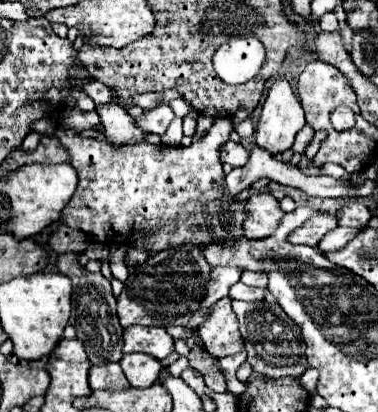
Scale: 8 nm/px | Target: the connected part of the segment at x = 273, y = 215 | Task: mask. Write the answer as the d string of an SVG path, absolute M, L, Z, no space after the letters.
M269 192L253 194L249 202L245 202L245 210L247 218L243 222L243 230L251 240L261 240L273 234L273 230L277 230L277 222L281 222L285 214L279 208L279 202Z

